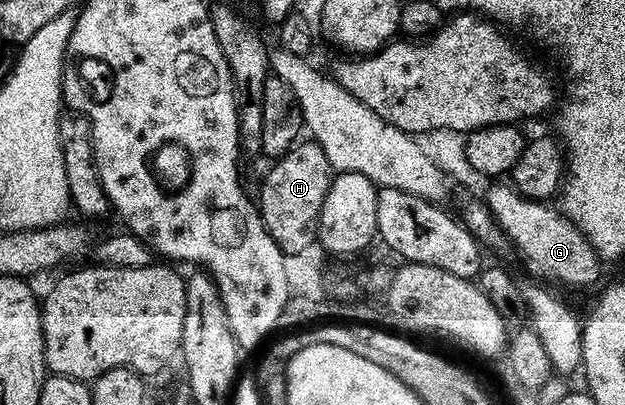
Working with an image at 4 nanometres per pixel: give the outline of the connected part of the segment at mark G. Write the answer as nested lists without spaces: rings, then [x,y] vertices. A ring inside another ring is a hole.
[[[494,182],[484,195],[484,201],[507,241],[522,255],[522,260],[543,281],[571,284],[584,288],[594,284],[604,267],[598,251],[590,245],[586,235],[557,207],[540,200],[529,200],[520,195],[509,182]],[[554,207],[554,208],[550,208]],[[546,279],[546,280],[545,280]]]

